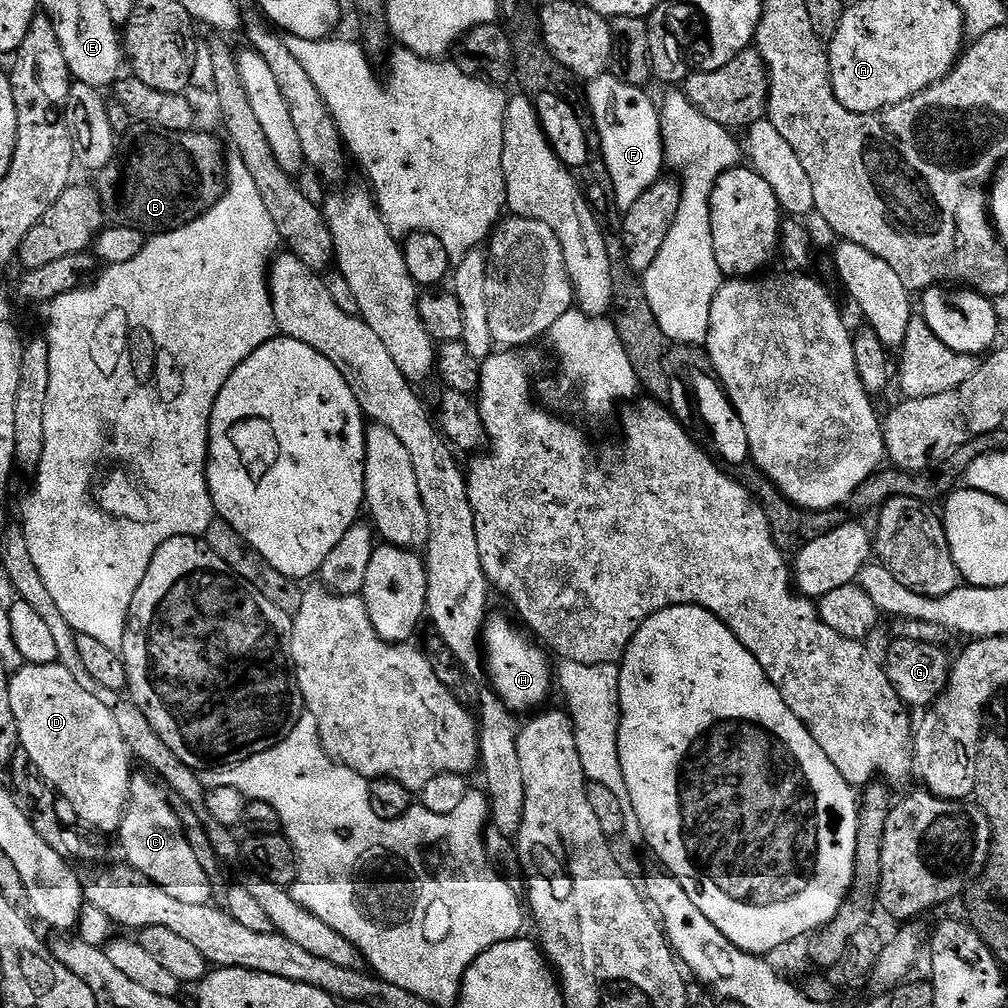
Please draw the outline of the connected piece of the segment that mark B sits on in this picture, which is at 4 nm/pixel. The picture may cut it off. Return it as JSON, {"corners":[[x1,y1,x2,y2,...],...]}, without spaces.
{"corners":[[132,126,132,129,130,129,125,136,123,133,122,139,119,141,116,149,115,156,113,156,112,161,98,173,95,180,94,187,96,193,100,196,100,205,104,208,105,217,107,217,113,225,137,228,140,232,145,234,173,232,179,228,185,228,187,224,194,222,199,216,204,215,205,212,208,212,220,201,226,187,226,151,224,152,223,146,208,132,199,132,199,130,175,132,174,130,162,130,161,128]]}

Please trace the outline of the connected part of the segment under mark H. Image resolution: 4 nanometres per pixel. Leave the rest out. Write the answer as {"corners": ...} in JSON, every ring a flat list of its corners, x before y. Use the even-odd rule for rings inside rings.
{"corners":[[489,615,484,622,482,656,486,661,486,676,488,672,493,686,496,687,493,688,495,695,500,697,501,702,514,714,528,711,531,713,547,705,544,703,547,702,552,688,554,690,554,664,548,661,549,653,539,643,533,642,517,628,504,616]]}

